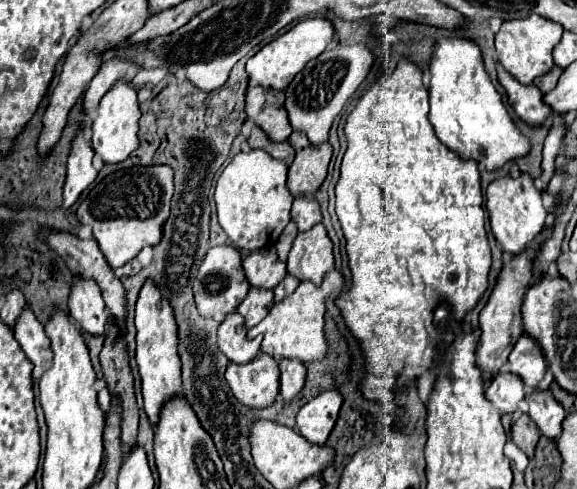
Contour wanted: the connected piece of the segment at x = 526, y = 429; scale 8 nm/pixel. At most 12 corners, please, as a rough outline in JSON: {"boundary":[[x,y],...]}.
{"boundary":[[526,413],[512,423],[512,441],[530,459],[540,439]]}

